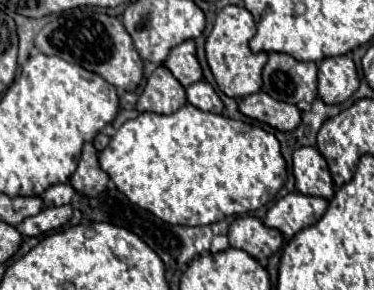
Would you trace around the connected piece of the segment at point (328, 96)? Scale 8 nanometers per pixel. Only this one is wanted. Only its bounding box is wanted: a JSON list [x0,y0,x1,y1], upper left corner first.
[318,55,358,105]

